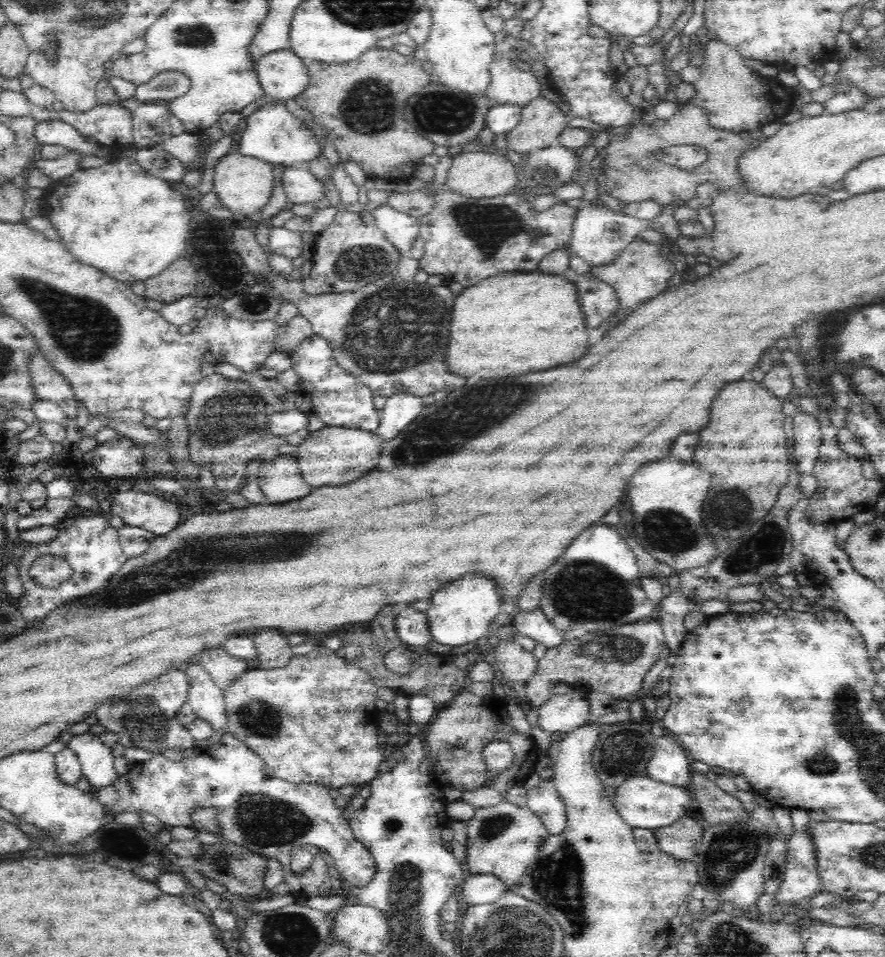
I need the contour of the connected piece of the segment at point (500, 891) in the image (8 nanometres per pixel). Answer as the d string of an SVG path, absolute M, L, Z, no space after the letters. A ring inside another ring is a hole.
M473 874L463 880L464 901L470 904L494 903L511 888L502 882L496 875Z

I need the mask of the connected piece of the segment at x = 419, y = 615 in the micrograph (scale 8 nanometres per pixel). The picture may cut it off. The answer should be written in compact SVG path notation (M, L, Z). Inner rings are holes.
M404 610L396 620L396 632L407 647L433 647L432 631L428 625L427 614L417 610Z

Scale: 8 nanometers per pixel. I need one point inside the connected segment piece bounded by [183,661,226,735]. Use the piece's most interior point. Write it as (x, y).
(204, 696)

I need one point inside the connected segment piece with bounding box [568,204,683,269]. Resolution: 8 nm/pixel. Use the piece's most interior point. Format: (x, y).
(599, 237)

